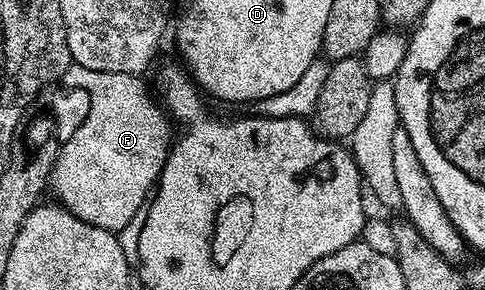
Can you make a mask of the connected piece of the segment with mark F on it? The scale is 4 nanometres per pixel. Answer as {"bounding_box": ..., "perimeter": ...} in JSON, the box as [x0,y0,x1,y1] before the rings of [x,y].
{"bounding_box":[49,62,173,233],"perimeter":[[[72,62],[59,81],[66,89],[83,90],[89,95],[89,113],[55,158],[49,182],[50,192],[64,208],[83,222],[118,233],[133,219],[141,203],[148,200],[159,180],[173,141],[169,133],[170,120],[164,110],[157,107],[138,74],[94,71]]]}

